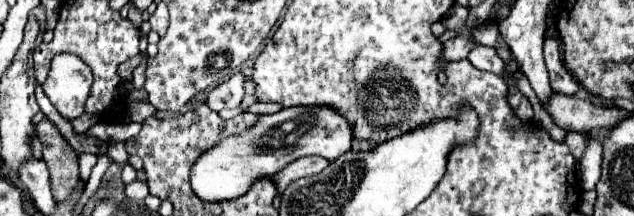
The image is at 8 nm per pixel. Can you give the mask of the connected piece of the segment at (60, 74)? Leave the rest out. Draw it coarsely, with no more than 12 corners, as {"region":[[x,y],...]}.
{"region":[[72,54],[52,60],[42,90],[62,118],[84,112],[90,68]]}

